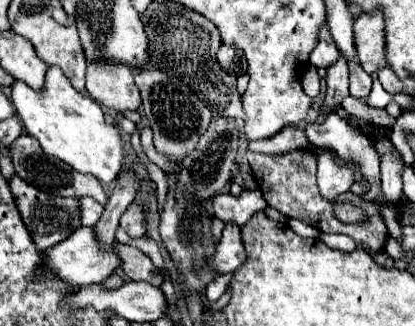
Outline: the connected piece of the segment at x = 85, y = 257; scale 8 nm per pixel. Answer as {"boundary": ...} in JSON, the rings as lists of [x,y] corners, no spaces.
{"boundary":[[[79,227],[71,239],[65,239],[63,243],[57,243],[51,247],[51,251],[43,251],[43,263],[39,265],[39,271],[55,275],[55,279],[71,285],[71,287],[83,287],[91,283],[103,283],[115,269],[119,267],[119,259],[111,249],[101,249],[95,241],[91,227]]]}

